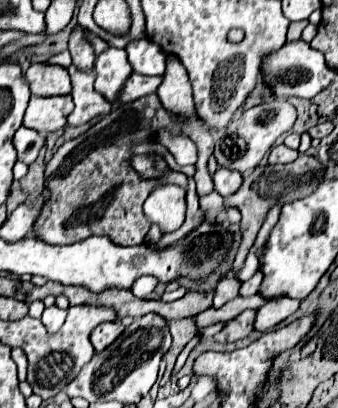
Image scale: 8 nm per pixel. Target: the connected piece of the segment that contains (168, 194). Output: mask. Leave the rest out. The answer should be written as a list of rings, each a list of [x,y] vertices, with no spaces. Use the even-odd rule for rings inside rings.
[[[177,185],[158,186],[151,190],[151,194],[145,200],[145,216],[153,222],[159,224],[163,232],[173,232],[177,230],[183,220],[185,220],[185,196],[186,190]]]

